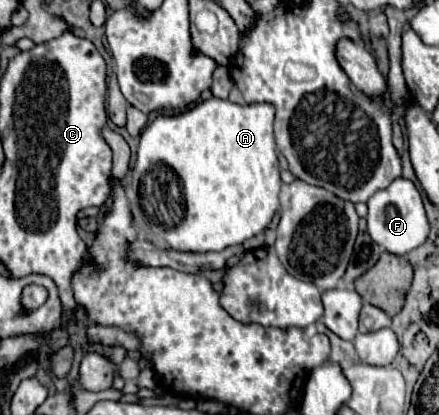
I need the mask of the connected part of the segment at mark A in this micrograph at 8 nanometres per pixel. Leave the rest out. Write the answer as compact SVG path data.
M210 97L206 101L200 101L192 109L184 113L174 113L174 115L158 115L146 129L142 131L140 145L138 145L138 157L136 165L132 169L132 187L138 193L138 203L144 221L148 223L150 231L170 249L178 251L192 251L192 253L208 253L208 251L222 251L230 245L240 245L246 239L262 233L268 223L272 221L274 213L278 211L278 193L280 193L280 167L278 167L278 155L276 155L276 143L274 143L274 133L272 133L272 123L274 123L274 107L270 103L246 103L246 105L236 105L228 99L216 99Z

